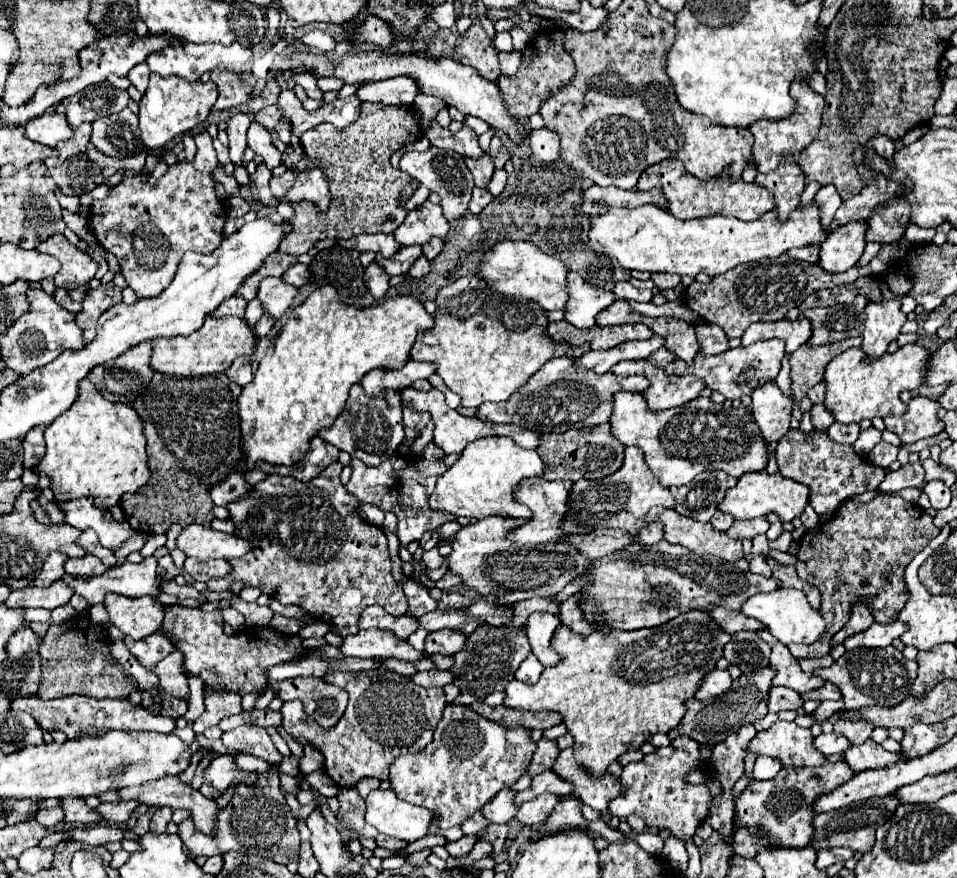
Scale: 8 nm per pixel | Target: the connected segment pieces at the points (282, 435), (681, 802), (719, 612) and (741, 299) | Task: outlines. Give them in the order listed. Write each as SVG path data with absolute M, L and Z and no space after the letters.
M322 285L310 293L310 297L294 307L290 319L282 327L280 335L272 343L266 357L260 361L254 381L246 385L238 397L238 415L242 431L242 451L246 469L252 471L258 461L272 465L292 465L300 461L310 449L312 437L320 429L328 429L334 419L344 409L348 391L352 385L360 383L372 369L400 369L410 359L410 349L420 331L432 327L432 315L426 313L424 305L416 297L390 297L372 307L358 309L354 305L344 305L332 285Z
M676 737L672 745L656 749L642 761L624 765L624 771L620 775L624 791L610 803L608 809L612 811L612 815L620 819L636 813L646 821L648 827L668 829L678 839L692 839L696 827L708 815L712 795L706 785L686 783L686 773L698 767L708 767L710 757L712 757L710 747L700 745L694 739Z
M716 607L712 609L712 619L726 631L726 633L736 633L742 629L762 629L762 623L748 619L742 611L730 611L726 607Z
M902 239L894 245L884 245L880 253L866 265L866 267L852 267L844 273L828 273L822 271L818 265L800 263L798 259L788 257L786 253L776 259L762 259L756 263L740 265L732 271L726 271L722 275L712 277L710 283L698 283L694 281L686 289L686 303L708 323L720 325L728 337L742 337L750 323L754 321L778 321L784 319L786 313L794 307L798 307L808 295L820 291L820 289L832 289L836 285L854 283L858 277L864 275L880 275L890 265L894 265L898 259L902 259L914 243Z

